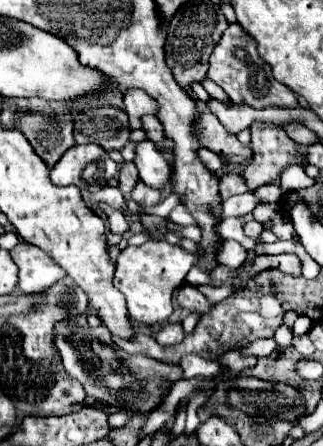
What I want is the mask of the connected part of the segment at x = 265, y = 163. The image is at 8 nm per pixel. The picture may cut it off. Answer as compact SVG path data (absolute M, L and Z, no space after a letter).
M253 123L251 125L251 147L255 151L251 163L245 167L243 171L243 177L245 177L245 183L247 183L247 189L249 191L255 191L257 187L261 185L267 185L267 183L273 183L281 171L287 167L287 165L301 165L305 167L307 161L305 157L297 151L297 143L293 139L287 137L287 133L279 127L279 125L271 125L271 123Z

